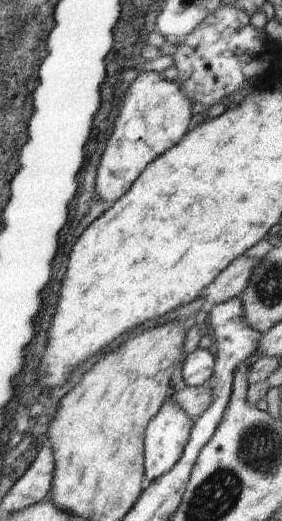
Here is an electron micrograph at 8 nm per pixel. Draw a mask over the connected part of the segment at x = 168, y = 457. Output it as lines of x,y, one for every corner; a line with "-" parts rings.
164,400
163,406
148,423
144,438
145,478
152,481
169,472
179,460
189,438
193,420
173,402

